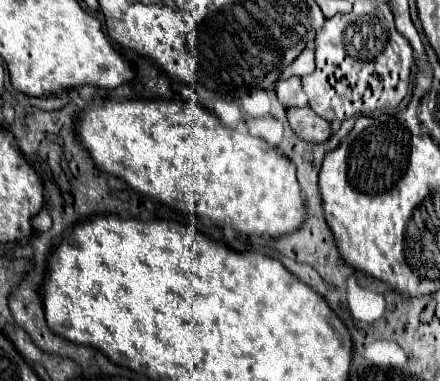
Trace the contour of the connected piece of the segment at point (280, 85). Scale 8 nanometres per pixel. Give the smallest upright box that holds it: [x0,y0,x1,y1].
[276,78,306,110]

